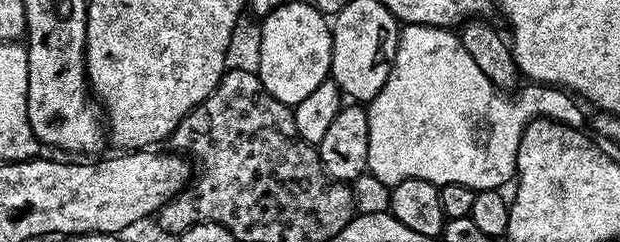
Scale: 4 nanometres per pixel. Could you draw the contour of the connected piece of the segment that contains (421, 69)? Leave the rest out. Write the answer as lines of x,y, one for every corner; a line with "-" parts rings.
405,25
387,83
367,105
368,172
387,187
403,183
403,179
423,179
438,187
463,183
474,191
505,187
514,180
519,139
531,121
546,117
572,129
584,126
582,106
566,90
536,83
526,86
512,101
512,96
498,91
479,71
453,29

